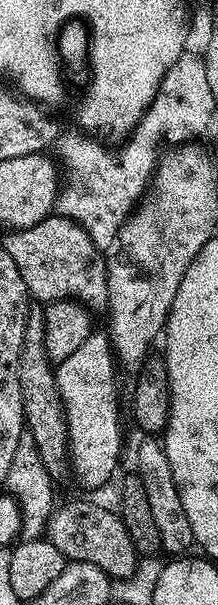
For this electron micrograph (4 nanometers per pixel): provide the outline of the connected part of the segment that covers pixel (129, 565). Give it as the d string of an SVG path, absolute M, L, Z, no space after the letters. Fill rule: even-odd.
M92 501L61 504L48 521L46 537L58 551L62 551L65 559L94 563L94 567L102 570L109 579L127 579L138 568L138 554L130 539L130 531L126 531L119 512L112 510L111 513L104 505L95 505Z

